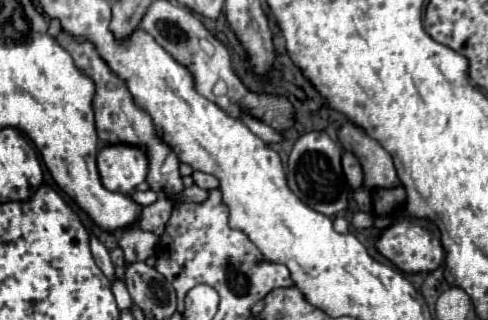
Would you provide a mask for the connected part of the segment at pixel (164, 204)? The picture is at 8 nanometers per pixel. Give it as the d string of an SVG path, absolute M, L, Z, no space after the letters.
M160 196L154 204L150 206L144 206L142 210L142 218L138 222L138 226L142 230L148 230L148 232L154 232L156 236L160 236L164 232L164 226L172 214L172 200L168 200L166 196Z

